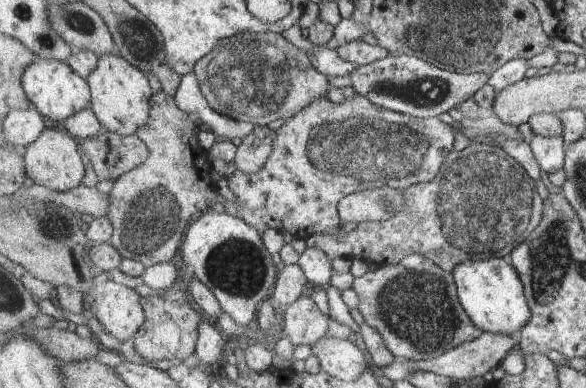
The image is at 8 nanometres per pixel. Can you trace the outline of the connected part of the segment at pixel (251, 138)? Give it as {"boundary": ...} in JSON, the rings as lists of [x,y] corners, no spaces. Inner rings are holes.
{"boundary":[[[267,125],[255,126],[237,147],[235,170],[253,174],[261,170],[272,156],[274,130]]]}

